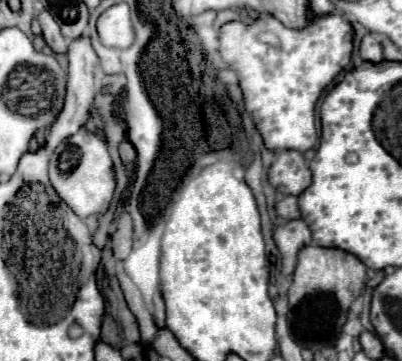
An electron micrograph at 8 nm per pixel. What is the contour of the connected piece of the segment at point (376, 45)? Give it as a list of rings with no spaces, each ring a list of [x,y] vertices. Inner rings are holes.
[[[365,34],[359,54],[367,62],[381,62],[383,60],[383,46],[381,46],[381,42],[377,42],[377,38],[373,34]]]

